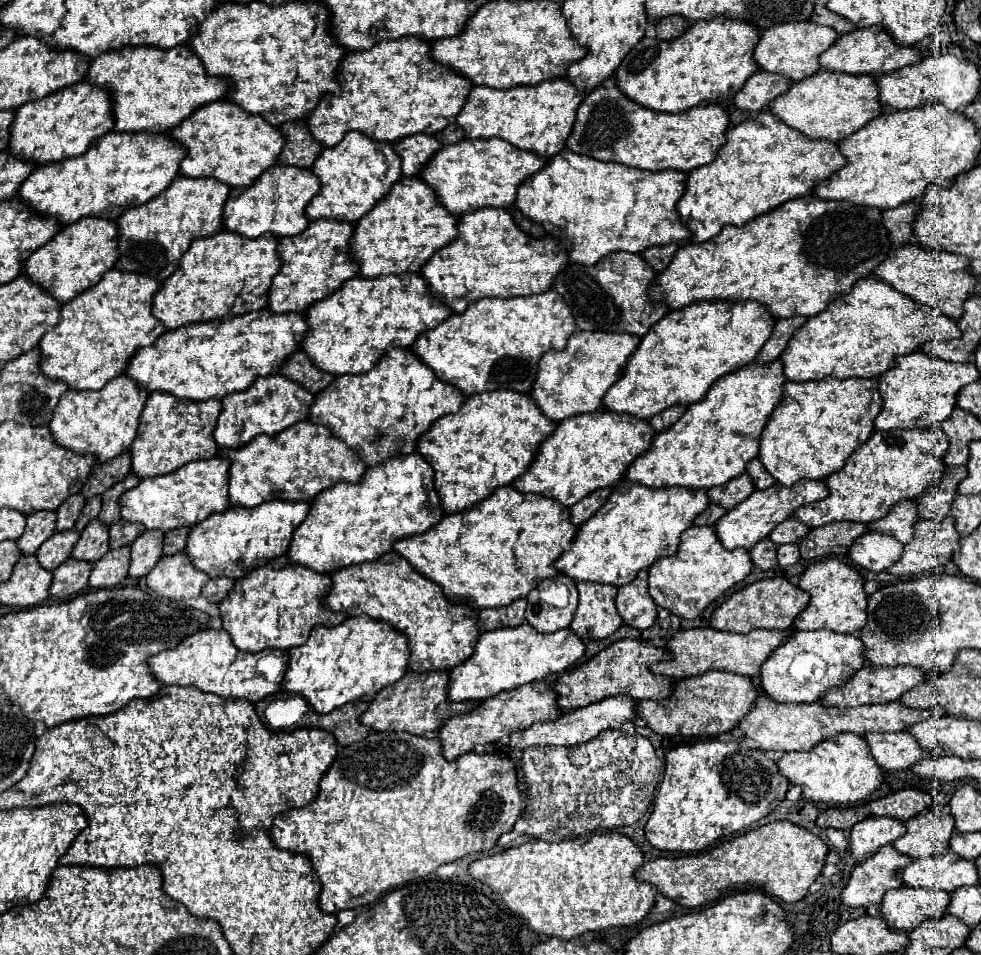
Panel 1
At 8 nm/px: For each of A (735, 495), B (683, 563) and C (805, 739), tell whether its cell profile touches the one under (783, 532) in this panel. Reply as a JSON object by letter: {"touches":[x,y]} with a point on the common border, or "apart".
{"A":"apart","B":"apart","C":"apart"}

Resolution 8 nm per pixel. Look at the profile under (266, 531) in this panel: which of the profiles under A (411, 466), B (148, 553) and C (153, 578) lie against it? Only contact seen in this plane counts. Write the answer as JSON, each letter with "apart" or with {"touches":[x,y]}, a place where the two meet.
{"A":{"touches":[298,527]},"B":"apart","C":{"touches":[195,566]}}

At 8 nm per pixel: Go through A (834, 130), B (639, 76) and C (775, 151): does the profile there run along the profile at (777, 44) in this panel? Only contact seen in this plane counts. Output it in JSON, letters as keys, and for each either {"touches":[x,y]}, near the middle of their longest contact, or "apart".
{"A":{"touches":[805,77]},"B":{"touches":[754,49]},"C":"apart"}

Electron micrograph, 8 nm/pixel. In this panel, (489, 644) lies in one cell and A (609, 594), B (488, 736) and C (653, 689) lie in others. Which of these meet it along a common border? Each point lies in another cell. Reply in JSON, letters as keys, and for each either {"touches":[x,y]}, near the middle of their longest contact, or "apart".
{"A":{"touches":[577,634]},"B":{"touches":[512,689]},"C":{"touches":[570,668]}}

